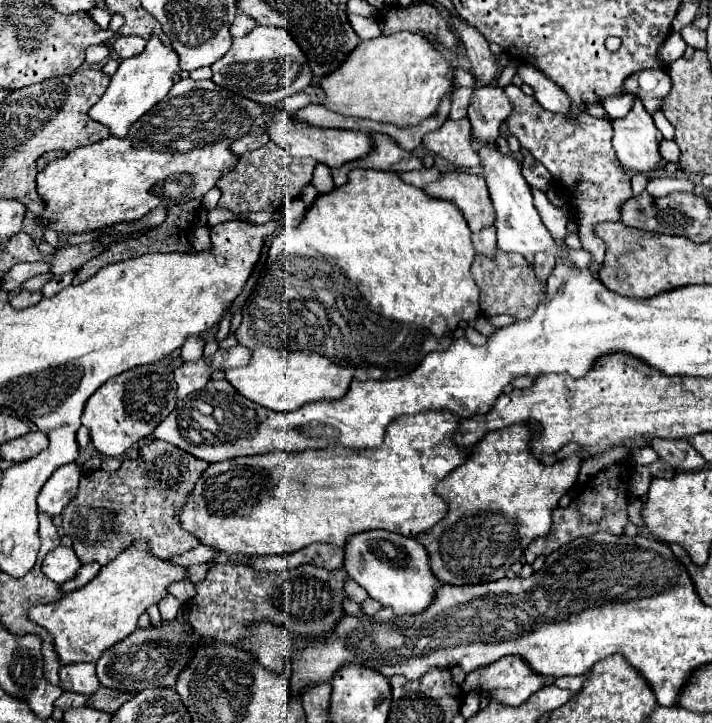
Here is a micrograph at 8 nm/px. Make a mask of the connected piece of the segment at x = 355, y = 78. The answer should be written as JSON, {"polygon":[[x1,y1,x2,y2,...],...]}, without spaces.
{"polygon":[[398,31,370,41,360,41,348,61,324,77,320,87,326,93,324,105,330,111,408,127,436,113,440,101,454,85,452,71,454,69,430,37,422,33]]}

